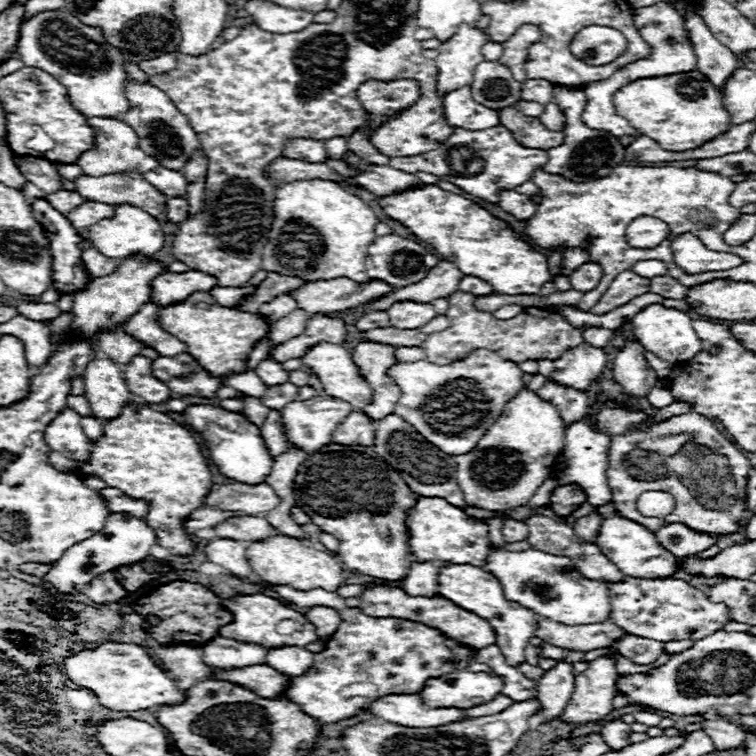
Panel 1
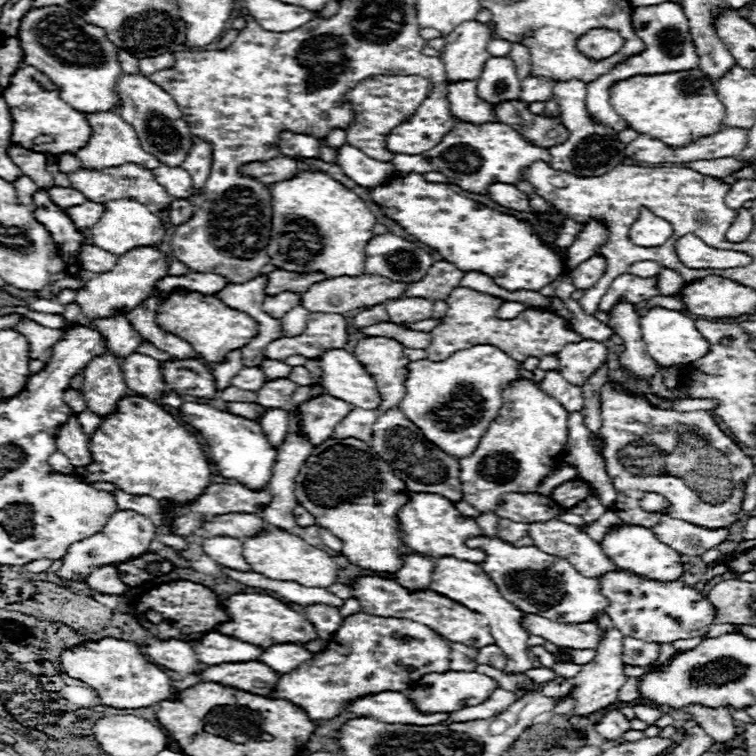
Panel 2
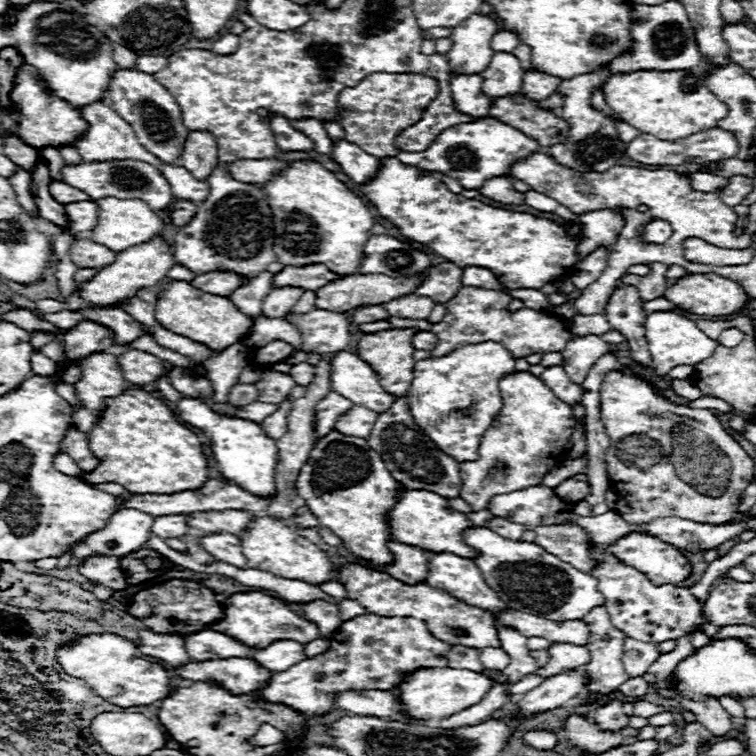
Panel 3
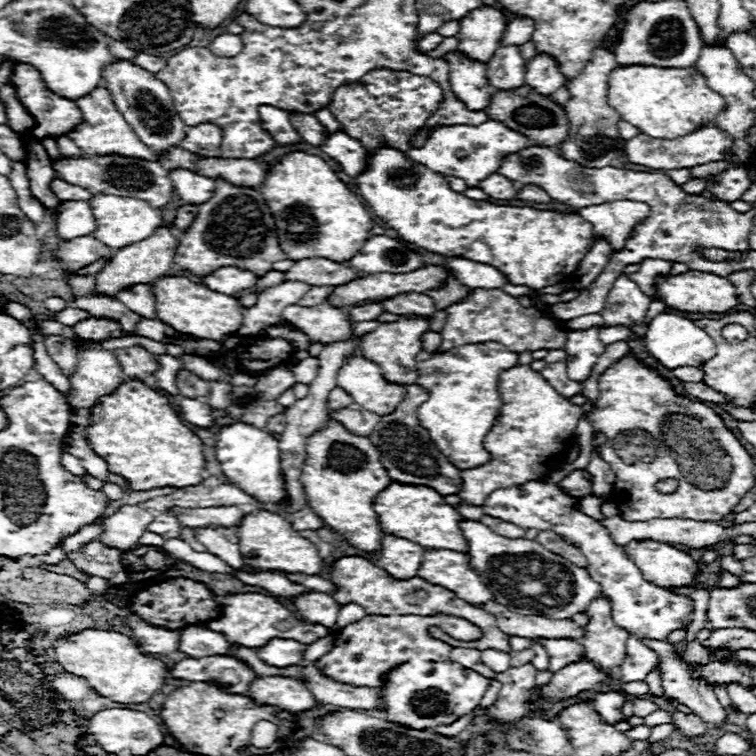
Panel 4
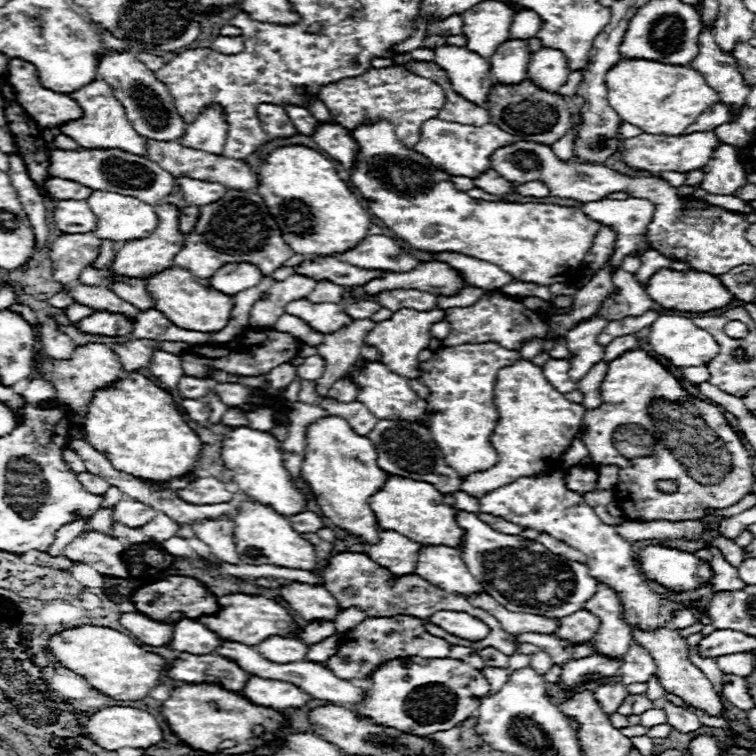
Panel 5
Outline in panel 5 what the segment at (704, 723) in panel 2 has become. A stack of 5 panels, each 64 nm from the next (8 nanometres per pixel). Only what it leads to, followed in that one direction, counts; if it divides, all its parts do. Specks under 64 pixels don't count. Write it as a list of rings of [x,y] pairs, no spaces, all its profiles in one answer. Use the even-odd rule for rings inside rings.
[[[664,626],[664,628],[658,628],[658,630],[634,630],[634,642],[640,644],[642,648],[646,648],[656,664],[658,664],[658,680],[662,684],[662,688],[666,692],[672,692],[676,696],[680,696],[686,704],[692,704],[700,710],[706,710],[714,716],[720,716],[722,712],[722,704],[720,704],[720,698],[712,686],[712,682],[702,674],[702,670],[698,670],[692,662],[690,662],[690,656],[688,656],[688,642],[686,638],[680,636],[680,630],[674,628],[674,626]]]

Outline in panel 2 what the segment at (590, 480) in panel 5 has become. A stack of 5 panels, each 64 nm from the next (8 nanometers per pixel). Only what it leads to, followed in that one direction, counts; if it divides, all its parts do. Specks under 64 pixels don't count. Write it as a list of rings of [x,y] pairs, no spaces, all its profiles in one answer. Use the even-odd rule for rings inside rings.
[[[576,478],[576,480],[568,480],[568,482],[560,484],[558,488],[554,488],[552,496],[554,496],[554,500],[558,500],[558,504],[562,504],[564,510],[568,510],[568,508],[576,506],[578,502],[586,500],[590,496],[590,488],[584,480]]]

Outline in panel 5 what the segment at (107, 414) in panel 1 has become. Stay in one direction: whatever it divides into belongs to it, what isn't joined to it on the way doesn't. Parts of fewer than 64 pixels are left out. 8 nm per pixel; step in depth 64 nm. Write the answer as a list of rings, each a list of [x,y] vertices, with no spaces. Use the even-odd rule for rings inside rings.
[[[98,342],[78,346],[68,360],[54,360],[54,358],[46,356],[44,360],[36,362],[34,366],[36,366],[36,372],[54,386],[58,402],[72,410],[86,406],[90,402],[90,396],[94,394],[94,390],[104,388],[106,384],[112,384],[114,380],[126,376],[126,370],[118,362],[112,348],[108,344],[98,344]]]

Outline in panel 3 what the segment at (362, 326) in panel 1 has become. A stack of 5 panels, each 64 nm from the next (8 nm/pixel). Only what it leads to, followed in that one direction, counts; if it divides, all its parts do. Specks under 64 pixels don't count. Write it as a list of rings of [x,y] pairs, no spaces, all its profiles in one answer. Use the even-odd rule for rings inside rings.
[[[372,304],[372,306],[362,306],[356,308],[352,314],[352,320],[356,324],[364,324],[364,322],[374,322],[374,320],[386,320],[390,314],[382,308],[382,304]]]

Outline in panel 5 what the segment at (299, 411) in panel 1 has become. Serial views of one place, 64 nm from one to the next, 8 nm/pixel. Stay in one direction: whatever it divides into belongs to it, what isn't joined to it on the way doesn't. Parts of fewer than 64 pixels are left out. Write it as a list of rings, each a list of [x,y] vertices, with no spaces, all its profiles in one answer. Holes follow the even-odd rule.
[[[346,374],[346,376],[342,376],[340,380],[336,380],[332,384],[332,388],[328,390],[328,396],[334,398],[334,400],[338,400],[338,402],[350,402],[350,400],[356,400],[358,386]]]

